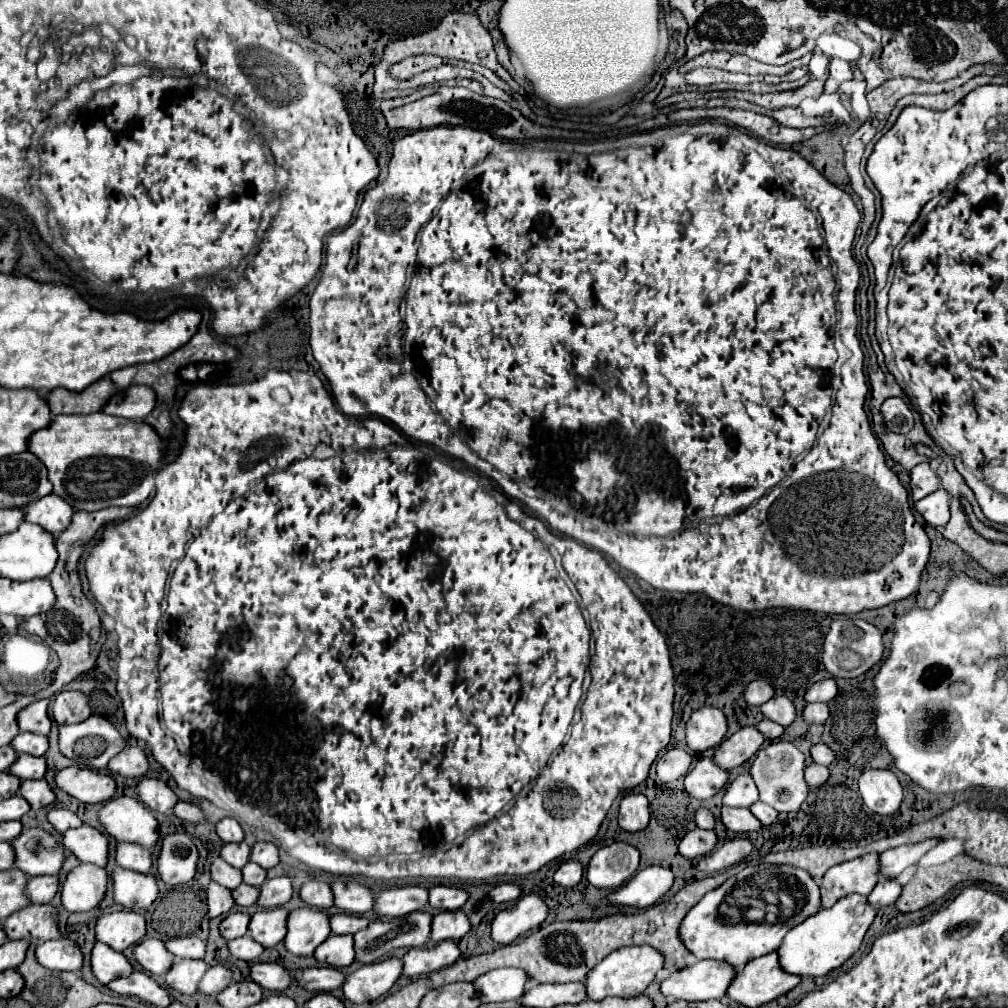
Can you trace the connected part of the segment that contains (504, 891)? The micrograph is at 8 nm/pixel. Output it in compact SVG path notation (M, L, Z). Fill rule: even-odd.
M499 884L489 892L489 896L495 902L509 902L509 900L517 900L521 896L521 888L517 884Z

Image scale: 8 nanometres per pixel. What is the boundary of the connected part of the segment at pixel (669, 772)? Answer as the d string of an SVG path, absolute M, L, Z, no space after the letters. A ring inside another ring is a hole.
M671 748L669 752L665 752L659 762L657 762L657 776L663 782L675 782L677 778L685 776L689 772L691 766L691 754L679 748Z

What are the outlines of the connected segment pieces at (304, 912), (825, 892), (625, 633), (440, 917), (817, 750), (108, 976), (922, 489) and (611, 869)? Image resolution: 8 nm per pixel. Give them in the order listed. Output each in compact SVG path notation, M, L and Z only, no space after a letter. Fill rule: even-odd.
M297 908L289 914L285 948L295 956L311 956L315 948L331 936L329 914L317 908Z
M865 854L861 858L853 858L853 860L847 860L843 864L837 864L819 882L821 908L831 908L831 904L835 904L835 900L839 900L847 894L853 894L853 892L869 896L871 890L875 888L877 880L879 880L879 854Z
M269 370L269 372L267 372L267 376L265 376L265 378L261 378L261 380L257 380L257 382L251 382L251 384L237 384L237 386L197 386L197 388L193 388L193 390L189 390L189 392L187 392L187 396L185 396L185 398L183 398L183 402L181 402L181 408L179 408L179 418L181 418L181 420L183 420L183 422L185 422L185 424L187 424L187 440L185 440L185 446L183 446L183 450L181 450L181 454L179 454L179 458L177 458L177 460L175 460L175 462L171 462L171 464L167 464L167 466L165 466L165 468L163 468L163 470L161 470L161 472L157 472L157 476L155 476L155 490L157 490L157 492L155 492L155 496L153 496L153 500L151 500L151 502L149 502L149 506L147 506L147 508L144 508L144 509L143 509L143 512L141 512L141 514L137 514L137 516L133 516L133 518L131 518L131 520L127 520L127 522L123 522L123 524L115 524L115 526L107 526L107 528L105 528L105 534L103 534L103 540L101 540L101 542L97 542L97 544L95 544L95 546L93 546L93 550L91 550L91 554L89 554L89 558L87 558L87 562L85 562L85 570L87 570L87 580L89 580L89 588L91 588L91 592L93 592L93 596L95 596L95 598L97 598L97 602L99 602L99 604L101 604L101 606L103 606L103 608L105 608L105 612L107 612L107 614L109 614L109 616L113 616L113 618L115 618L115 632L117 632L117 636L119 636L119 640L118 640L118 644L117 644L117 646L118 646L118 649L119 649L119 652L120 652L120 660L119 660L119 666L117 666L117 668L116 668L116 673L117 673L117 692L119 692L119 696L121 696L121 702L123 702L123 710L125 710L125 722L127 722L127 730L129 730L129 734L131 734L131 736L133 736L133 738L137 738L137 740L143 740L143 742L147 742L147 744L149 744L149 748L151 748L151 752L153 752L153 758L155 758L155 760L157 760L157 762L159 762L159 764L161 764L161 766L163 766L163 768L165 768L165 770L167 770L167 772L169 772L169 774L171 774L171 776L173 776L173 778L175 778L175 782L177 782L177 786L179 786L179 788L183 788L183 790L189 790L189 792L191 792L191 794L193 794L193 796L195 796L195 798L207 798L207 800L211 800L211 802L213 802L213 804L215 804L215 806L219 806L219 808L223 808L223 810L227 810L227 814L229 814L229 816L233 816L233 818L237 818L237 820L239 820L239 822L247 822L247 824L253 824L253 826L259 826L259 828L263 828L263 830L267 830L267 832L271 832L271 834L273 834L273 836L275 836L275 838L277 838L277 840L279 840L279 842L281 842L281 846L283 846L283 848L285 848L285 850L287 850L287 852L289 852L289 856L293 856L293 858L297 858L297 860L299 860L299 862L303 862L303 864L307 864L307 866L311 866L311 868L319 868L319 870L325 870L325 872L331 872L331 874L334 874L334 875L351 875L351 876L354 876L354 875L364 875L364 876L367 876L367 877L369 877L369 878L372 878L372 879L375 879L375 880L381 880L381 881L385 881L385 882L387 882L387 881L392 881L392 880L393 880L393 878L409 878L409 876L411 876L411 878L419 878L419 876L421 876L421 878L429 878L429 876L431 876L431 878L439 878L439 879L441 879L441 880L443 880L443 881L445 881L445 880L446 880L446 882L454 882L454 881L455 881L455 882L458 882L458 881L460 881L460 880L464 880L464 881L466 881L466 880L473 880L473 881L487 881L487 880L489 880L489 878L495 878L495 876L503 876L503 874L509 874L509 876L521 876L521 874L529 874L529 872L535 872L535 870L539 870L539 868L543 868L543 866L545 866L545 864L549 864L549 862L551 862L551 860L555 860L555 858L559 858L559 856L563 856L563 854L567 854L567 852L575 852L575 850L577 850L577 848L581 848L581 846L583 846L583 844L587 844L587 842L589 842L589 840L591 840L591 838L595 838L595 836L597 836L597 832L599 832L599 828L601 828L601 822L603 822L603 820L605 820L605 816L607 816L607 810L609 810L609 808L611 808L611 804L613 804L613 802L615 802L615 798L617 798L617 796L623 796L623 794L627 794L627 792L629 792L629 790L633 790L633 788L635 788L635 786L639 786L639 784L641 784L641 782L643 782L643 780L645 780L645 778L647 778L647 774L649 774L649 768L651 768L651 764L653 764L653 762L655 762L655 758L657 758L657 754L659 754L659 750L663 750L663 748L665 748L665 746L667 746L667 744L669 744L669 736L671 736L671 720L673 720L673 696L675 696L675 688L673 688L673 686L675 686L675 678L673 678L673 668L671 668L671 660L669 660L669 650L667 650L667 644L665 644L665 638L663 638L663 634L661 634L661 632L659 632L659 630L657 630L657 628L655 628L655 624L653 624L653 622L651 622L651 618L649 618L649 614L647 614L647 612L645 612L645 608L643 608L643 606L641 606L641 602L639 602L639 600L637 600L637 598L635 598L635 596L633 596L633 592L631 592L631 590L629 590L629 586L627 586L627 584L625 584L625 582L623 582L623 580L621 580L621 578L619 578L619 576L617 576L617 574L615 574L615 570L613 570L613 568L611 568L611 566L609 566L609 564L607 564L607 562L605 562L605 560L603 560L603 556L601 556L601 554L599 554L599 552L595 552L595 550L587 550L587 548L585 548L585 546L581 546L581 544L577 544L577 542L575 542L575 540L569 540L569 538L559 538L559 536L555 536L555 534L551 534L551 530L549 530L549 528L547 528L547 526L545 526L545 524L543 524L543 522L541 522L541 520L539 520L539 518L537 518L537 516L531 516L531 514L525 514L525 512L523 512L523 510L521 510L521 508L517 508L517 506L507 506L507 512L509 512L509 516L511 516L511 518L513 518L513 520L511 520L511 518L509 518L509 516L507 516L507 512L505 512L505 508L503 508L503 506L501 506L501 504L497 504L497 502L495 502L495 498L491 498L491 496L489 496L489 494L487 494L487 492L485 492L485 490L481 490L481 488L479 488L479 484L477 484L477 480L473 480L473 478L471 478L471 476L465 476L465 474L463 474L463 472L457 472L457 470L455 470L455 468L451 468L451 466L449 466L449 464L445 464L445 462L443 462L443 460L439 460L439 458L431 458L431 456L429 456L429 454L425 454L425 452L423 452L423 450L421 450L421 448L419 448L419 446L417 446L417 448L415 448L415 444L411 444L411 442L407 442L407 440L405 440L405 438L403 438L403 434L401 434L401 432L399 432L399 430L397 430L397 428L393 428L393 426L391 426L391 424L389 424L389 434L387 434L387 422L383 422L383 420L381 420L381 419L379 419L379 418L377 418L377 417L375 417L375 416L374 416L374 417L369 417L369 418L367 418L367 419L365 419L365 420L362 420L362 421L361 421L361 420L356 420L356 418L353 418L353 417L352 417L352 418L351 418L351 416L345 416L345 414L343 414L343 412L341 412L341 410L339 410L339 408L337 408L337 406L335 406L335 402L333 402L333 396L331 396L331 394L329 394L329 392L327 392L327 390L325 390L325 386L323 386L323 382L321 382L321 380L319 380L319 378L317 378L317 376L315 376L315 374L307 374L307 372L275 372L275 370ZM317 444L325 444L325 446L329 446L329 448L331 448L331 456L329 456L329 458L323 458L323 460L321 460L321 458L315 458L315 456L317 456L317 454L315 454L315 452L313 452L313 450L315 450L315 448L317 448ZM271 456L275 456L275 458L277 458L277 468L285 468L285 470L275 470L275 472L273 472L273 468L271 468L271 466L269 466L269 464L267 464L267 458L271 458ZM561 558L563 558L563 566L562 566L562 567L563 567L563 568L565 568L565 572L567 572L567 574L569 574L569 578L570 578L570 580L571 580L571 582L573 582L573 585L574 585L574 586L575 586L575 588L577 588L577 589L576 589L576 591L577 591L577 593L578 593L578 592L579 592L579 594L581 594L581 597L580 597L580 595L579 595L579 594L578 594L578 598L576 598L576 597L575 597L575 598L573 598L573 596L571 596L571 590L569 590L569 588L567 588L567 584L565 584L565 581L564 581L564 580L561 580L561 578L560 578L560 576L559 576L559 568L557 568L557 566L556 566L556 562L557 562L557 561L558 561L558 559L559 559L559 560L561 560ZM173 560L177 560L177 562L179 562L179 560L181 560L181 562L179 562L179 566L177 566L177 568L175 568L175 572L173 572L173 578L171 578L171 588L169 588L169 594L167 594L167 604L169 604L169 606L167 606L167 610L165 610L165 616L167 616L167 624L169 624L169 630L163 630L163 636L162 636L162 638L161 638L161 640L160 640L160 638L159 638L159 637L158 637L158 631L159 631L159 628L160 628L160 624L161 624L161 615L162 615L162 610L161 610L161 602L162 602L162 600L163 600L163 588L165 588L165 584L166 584L166 582L167 582L167 580L168 580L168 578L169 578L169 576L170 576L170 573L171 573L171 570L172 570L172 563L173 563ZM583 611L587 611L587 612L589 612L589 616L591 616L591 620L590 620L590 619L589 619L589 622L590 622L590 623L591 623L591 630L590 630L590 624L589 624L589 626L587 626L587 624L586 624L586 620L585 620L585 619L584 619L584 620L583 620L583 618L584 618L584 617L583 617L583 614L581 614L581 612L583 612ZM590 642L592 642L592 643L594 643L594 644L595 644L595 651L594 651L594 653L593 653L593 654L592 654L592 655L591 655L591 654L590 654ZM585 668L591 668L591 672L590 672L590 679L589 679L589 680L590 680L590 684L591 684L591 685L590 685L590 684L589 684L589 685L587 685L587 686L585 686L585 685L584 685L584 680L585 680L585 678L586 678L586 677L587 677L587 669L586 669L586 672L585 672ZM581 684L582 684L582 692L587 692L587 698L585 698L585 702L583 702L583 704L580 704L580 702L579 702L579 698L582 698L582 696L581 696ZM577 706L580 706L580 711L581 711L581 722L579 722L579 724L577 724L577 723L576 723L576 724L575 724L575 726L573 726L573 725L570 725L570 726L569 726L569 724L571 724L571 718L573 718L573 712L575 712L575 708L577 708ZM457 838L463 838L463 840L461 840L461 842L459 842L459 846L457 846L457 842L455 842L455 840L457 840Z
M447 910L439 912L433 918L433 932L431 940L433 942L443 942L443 940L457 940L463 938L471 930L471 922L465 912L461 910Z
M815 744L811 748L811 756L817 764L823 764L823 766L829 766L835 760L835 752L827 744Z
M99 942L91 952L91 968L101 984L109 984L111 980L127 978L133 974L133 966L121 952L115 952L113 948L107 948L107 944Z
M927 462L917 464L909 474L911 474L911 484L909 486L911 486L913 500L921 500L921 498L925 498L927 494L931 494L931 492L935 492L939 488L939 478L929 468Z
M613 842L597 850L587 866L587 880L595 888L617 890L639 866L639 850L625 842Z

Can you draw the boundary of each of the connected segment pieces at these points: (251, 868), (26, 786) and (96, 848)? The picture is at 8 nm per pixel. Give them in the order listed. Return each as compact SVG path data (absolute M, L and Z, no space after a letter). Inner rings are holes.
M255 862L245 864L241 872L243 872L243 882L251 884L251 886L261 886L267 878L267 870L259 868L259 864L255 864Z
M41 778L41 780L23 780L19 790L21 790L23 798L31 804L33 810L47 808L47 806L51 806L51 804L55 802L55 798L57 798L45 778Z
M83 824L81 828L67 830L63 834L63 846L69 848L81 862L107 866L109 860L109 838L105 832Z

